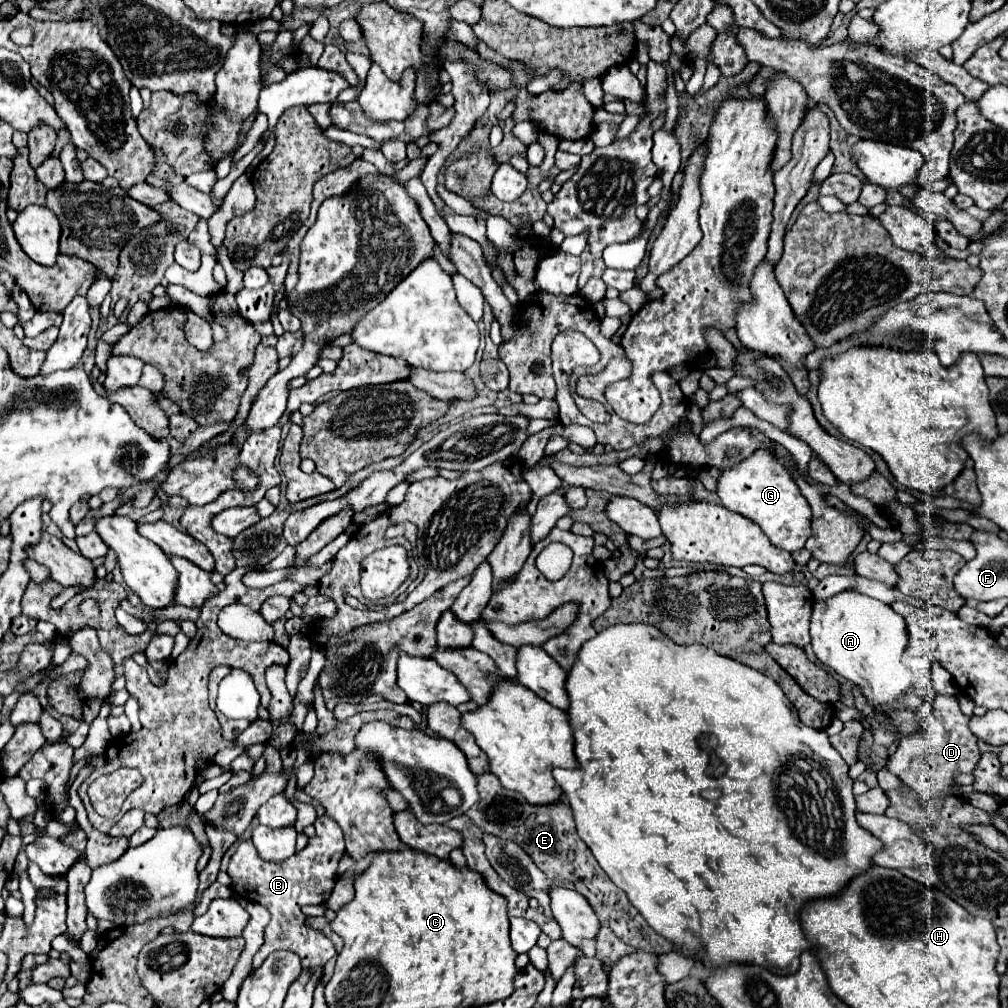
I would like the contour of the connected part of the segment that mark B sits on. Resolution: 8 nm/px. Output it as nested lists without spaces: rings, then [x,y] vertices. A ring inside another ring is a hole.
[[[319,817],[315,821],[315,827],[317,827],[317,833],[315,837],[309,839],[307,847],[285,861],[279,861],[279,863],[263,861],[249,839],[237,845],[229,861],[227,873],[233,879],[231,889],[237,891],[239,897],[257,901],[271,911],[271,921],[265,927],[265,943],[253,957],[253,969],[261,967],[261,961],[265,961],[265,957],[277,949],[289,949],[297,953],[305,969],[325,965],[331,957],[335,957],[333,943],[305,923],[305,915],[301,913],[301,907],[327,901],[337,879],[339,859],[345,853],[345,841],[343,841],[341,827],[329,817]]]

